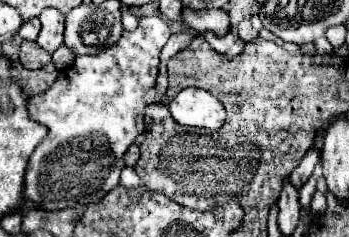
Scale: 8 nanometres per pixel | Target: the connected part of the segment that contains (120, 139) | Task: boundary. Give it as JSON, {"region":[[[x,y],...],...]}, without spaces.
{"region":[[[158,16],[140,18],[136,30],[122,32],[120,40],[114,46],[94,56],[76,58],[68,68],[60,70],[56,82],[44,94],[36,94],[26,102],[30,120],[44,124],[48,128],[48,136],[38,144],[26,166],[26,178],[24,178],[26,202],[32,202],[32,206],[40,210],[62,210],[62,208],[88,206],[100,202],[104,194],[108,194],[120,184],[120,172],[126,166],[122,156],[134,144],[136,136],[142,134],[142,120],[148,104],[166,104],[172,118],[186,128],[218,130],[224,126],[226,120],[224,104],[218,98],[214,98],[210,92],[194,87],[186,88],[176,96],[166,96],[156,92],[156,78],[160,72],[160,52],[168,42],[170,34],[172,32],[166,20]]]}

